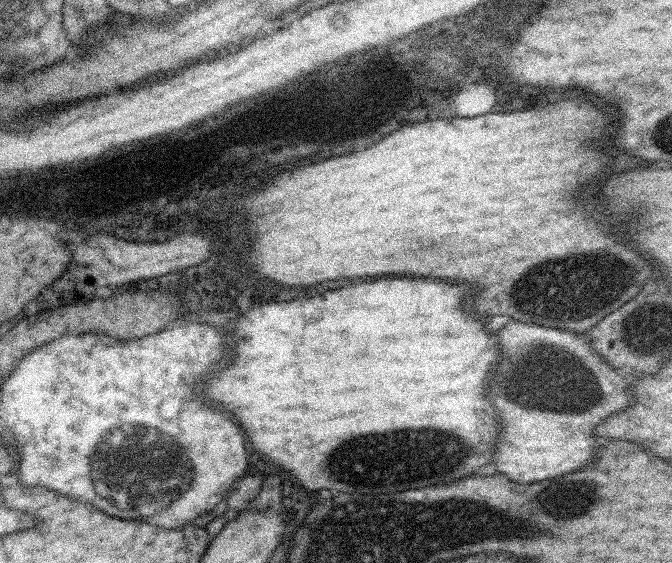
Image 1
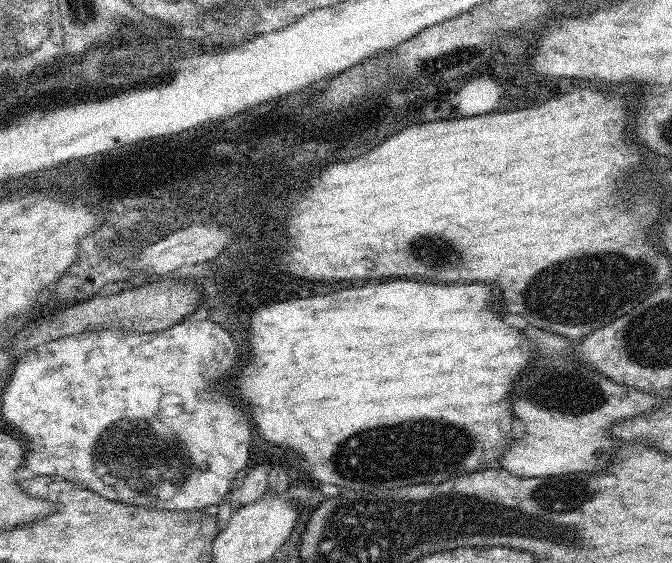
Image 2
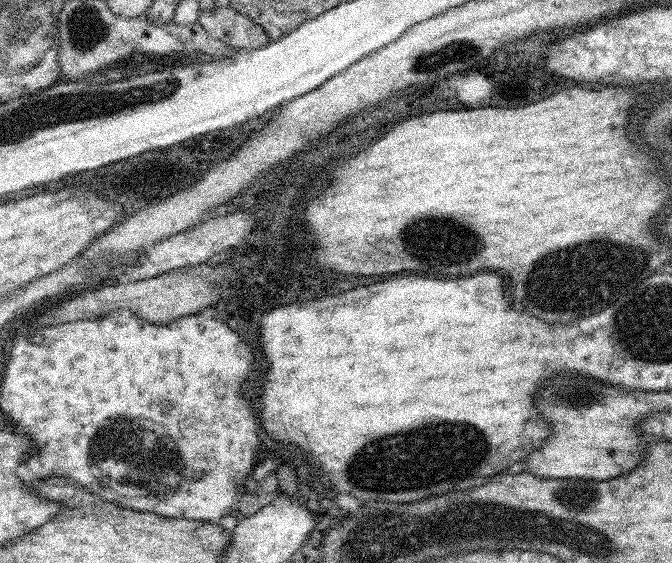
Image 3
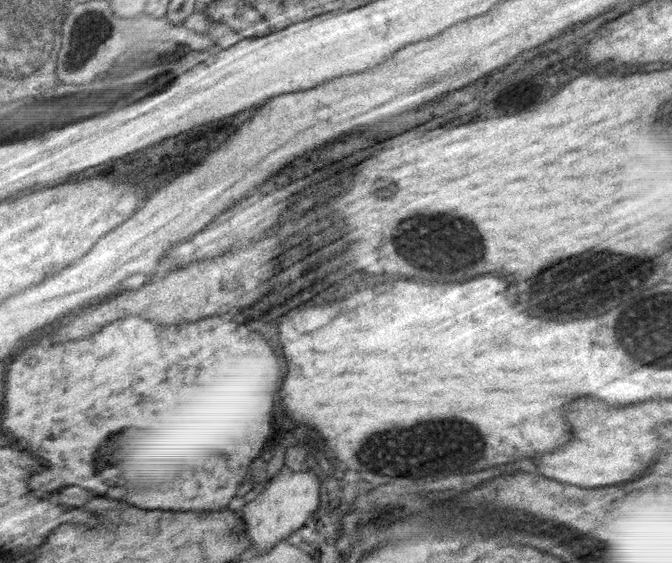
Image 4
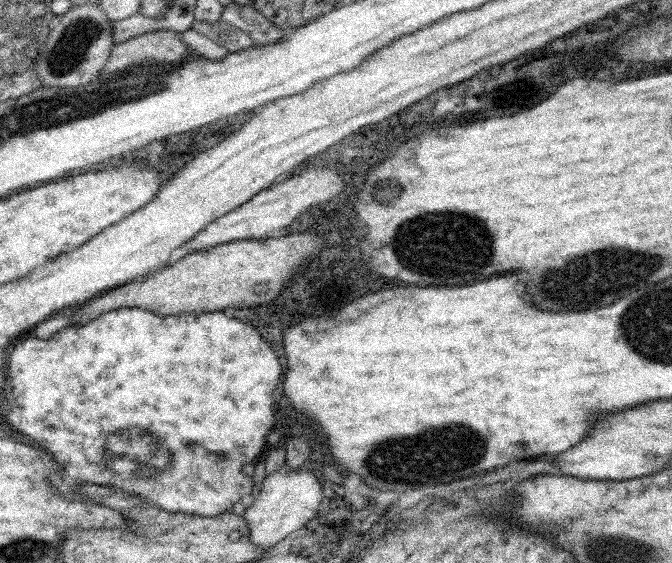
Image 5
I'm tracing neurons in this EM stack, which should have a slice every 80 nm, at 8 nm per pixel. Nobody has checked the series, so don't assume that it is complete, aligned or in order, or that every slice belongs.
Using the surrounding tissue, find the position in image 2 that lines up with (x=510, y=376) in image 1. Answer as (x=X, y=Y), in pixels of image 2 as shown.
(x=514, y=376)

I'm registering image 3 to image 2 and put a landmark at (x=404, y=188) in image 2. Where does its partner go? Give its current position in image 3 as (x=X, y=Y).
(x=406, y=176)

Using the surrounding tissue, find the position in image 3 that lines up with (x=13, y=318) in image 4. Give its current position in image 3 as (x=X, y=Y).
(x=13, y=300)

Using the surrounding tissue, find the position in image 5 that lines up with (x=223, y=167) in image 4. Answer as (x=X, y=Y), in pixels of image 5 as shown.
(x=224, y=171)

